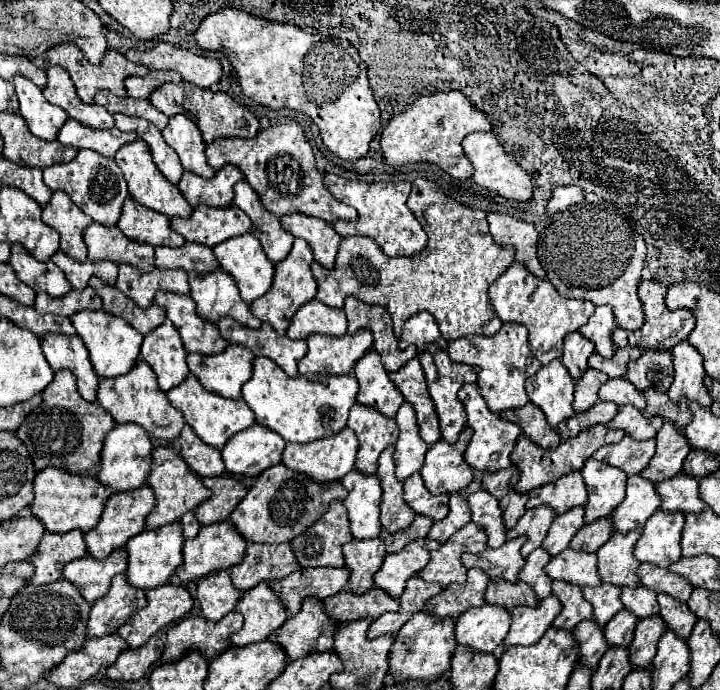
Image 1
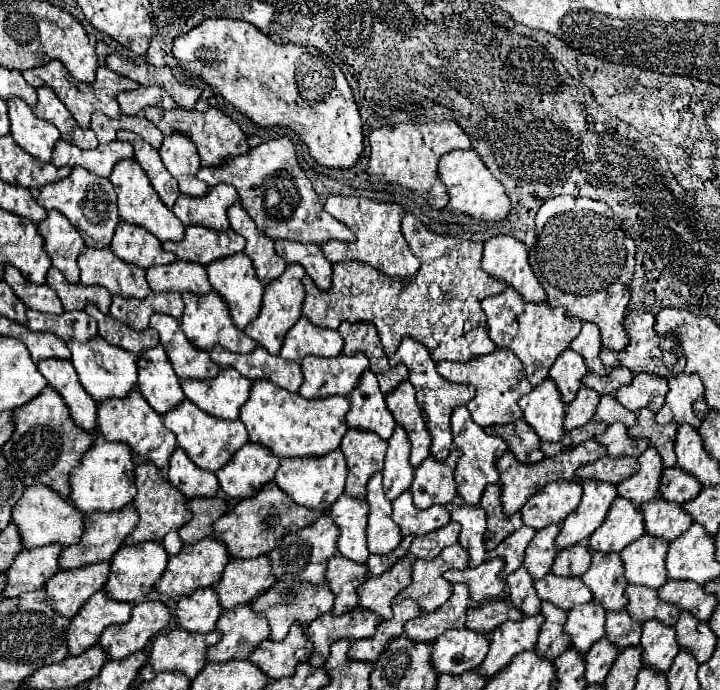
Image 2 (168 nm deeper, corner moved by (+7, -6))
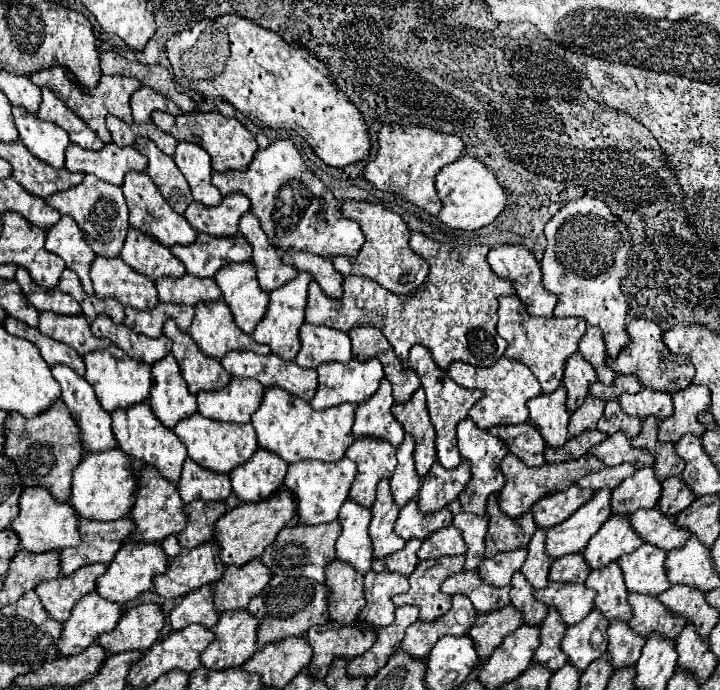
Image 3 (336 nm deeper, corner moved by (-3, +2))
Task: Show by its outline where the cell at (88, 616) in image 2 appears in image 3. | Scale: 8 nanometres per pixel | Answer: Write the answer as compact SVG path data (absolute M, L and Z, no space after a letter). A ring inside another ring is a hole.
M97 592L83 596L71 610L69 620L63 624L57 650L61 656L83 652L103 632L111 632L121 618L121 606L99 598Z

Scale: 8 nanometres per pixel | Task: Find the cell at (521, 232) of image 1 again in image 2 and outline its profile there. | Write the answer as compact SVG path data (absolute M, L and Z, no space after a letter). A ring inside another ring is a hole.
M513 236L489 238L485 242L481 268L485 268L491 276L505 280L521 292L527 302L545 302L545 290L529 266L527 248L521 240Z

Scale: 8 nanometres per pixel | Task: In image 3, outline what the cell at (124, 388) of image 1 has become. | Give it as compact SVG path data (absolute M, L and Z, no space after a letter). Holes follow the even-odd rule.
M143 402L139 406L129 406L127 410L115 410L115 414L111 414L111 418L113 418L113 434L117 438L117 446L127 456L143 460L145 464L157 468L165 480L169 480L173 484L179 482L181 468L187 458L187 448L179 442L179 438L175 438L173 430L161 426L155 420L155 414L151 412L147 402Z

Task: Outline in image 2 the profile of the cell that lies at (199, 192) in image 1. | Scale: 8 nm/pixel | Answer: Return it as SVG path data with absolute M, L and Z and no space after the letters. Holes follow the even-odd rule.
M217 184L205 196L193 198L193 196L187 196L187 194L179 194L179 198L177 198L175 206L173 206L173 212L185 226L201 224L201 226L207 226L207 228L213 228L213 230L225 230L225 228L229 228L227 208L231 204L235 204L237 200L239 200L239 194L231 184Z

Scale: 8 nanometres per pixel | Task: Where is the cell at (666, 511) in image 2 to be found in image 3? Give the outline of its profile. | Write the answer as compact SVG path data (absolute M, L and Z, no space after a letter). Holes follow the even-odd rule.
M657 508L637 510L631 516L631 528L643 538L643 542L657 546L665 552L681 548L687 542L687 534L675 526L675 518L667 518Z

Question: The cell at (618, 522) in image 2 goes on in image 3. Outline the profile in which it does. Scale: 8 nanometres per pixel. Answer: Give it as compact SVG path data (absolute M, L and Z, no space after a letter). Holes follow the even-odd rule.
M609 518L589 540L583 558L591 570L617 562L621 556L635 552L643 542L635 538L635 530L627 526L627 518Z

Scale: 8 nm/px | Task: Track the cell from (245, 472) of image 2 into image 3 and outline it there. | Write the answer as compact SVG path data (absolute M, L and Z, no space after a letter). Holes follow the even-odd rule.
M257 450L253 458L243 466L237 466L229 478L233 492L241 502L259 502L283 486L285 472L287 462L283 462L283 458L275 458L265 450Z

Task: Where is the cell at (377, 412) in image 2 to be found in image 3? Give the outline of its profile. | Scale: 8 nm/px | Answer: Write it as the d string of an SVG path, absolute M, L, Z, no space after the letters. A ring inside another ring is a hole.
M383 378L379 390L371 400L363 402L355 410L353 436L355 438L379 438L387 440L391 446L399 446L403 442L403 426L399 426L391 414L393 396L391 384Z

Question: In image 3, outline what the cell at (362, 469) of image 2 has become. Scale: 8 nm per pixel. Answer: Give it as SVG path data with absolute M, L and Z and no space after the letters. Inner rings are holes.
M359 438L351 444L345 456L357 464L349 498L365 508L371 508L375 502L377 482L391 478L397 466L395 448L389 442L375 442L375 438Z

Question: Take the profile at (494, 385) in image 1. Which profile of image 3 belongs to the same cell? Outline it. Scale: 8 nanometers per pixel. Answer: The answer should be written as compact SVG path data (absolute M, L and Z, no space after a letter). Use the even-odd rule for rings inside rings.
M505 356L495 366L489 366L489 368L477 368L465 362L453 362L447 374L453 382L457 382L463 388L483 390L483 398L469 410L469 418L475 422L475 426L483 430L489 430L493 426L507 426L507 424L517 426L517 424L527 422L529 420L527 400L541 394L541 386L533 378L531 370L527 370L527 366L523 366L521 362L507 360Z

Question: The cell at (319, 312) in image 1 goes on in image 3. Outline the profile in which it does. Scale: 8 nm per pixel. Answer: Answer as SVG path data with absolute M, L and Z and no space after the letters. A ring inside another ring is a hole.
M301 326L301 350L295 364L301 368L317 368L325 362L349 362L351 340L345 332L325 326Z

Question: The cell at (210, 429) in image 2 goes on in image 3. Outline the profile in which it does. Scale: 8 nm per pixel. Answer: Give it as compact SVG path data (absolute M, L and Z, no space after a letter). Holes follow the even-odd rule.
M193 414L193 418L185 418L183 422L179 422L173 428L173 432L185 444L187 456L193 462L219 474L229 474L235 466L245 464L257 450L257 438L255 438L255 430L251 424L215 422L215 420L203 418L201 414Z

